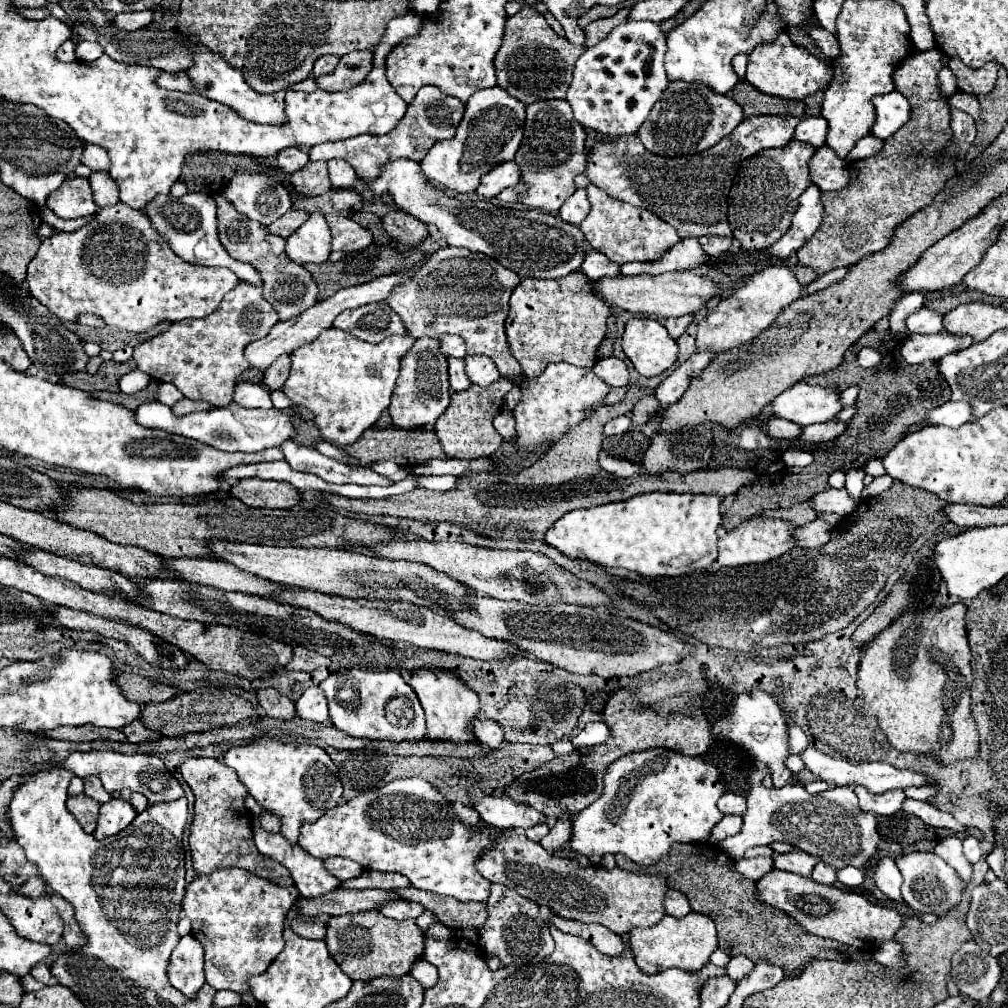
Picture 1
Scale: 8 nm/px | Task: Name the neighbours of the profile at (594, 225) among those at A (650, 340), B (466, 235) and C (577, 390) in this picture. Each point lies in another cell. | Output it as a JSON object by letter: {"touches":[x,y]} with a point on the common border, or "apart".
{"A":"apart","B":{"touches":[583,232]},"C":"apart"}

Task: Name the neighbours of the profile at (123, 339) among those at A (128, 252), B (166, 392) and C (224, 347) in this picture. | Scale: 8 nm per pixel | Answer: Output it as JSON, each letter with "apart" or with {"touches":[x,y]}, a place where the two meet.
{"A":{"touches":[128,330]},"B":"apart","C":{"touches":[147,339]}}

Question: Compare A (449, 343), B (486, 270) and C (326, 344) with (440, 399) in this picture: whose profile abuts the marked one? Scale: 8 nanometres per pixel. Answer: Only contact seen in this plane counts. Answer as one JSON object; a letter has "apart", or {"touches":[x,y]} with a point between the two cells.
{"A":{"touches":[439,348]},"B":{"touches":[427,336]},"C":{"touches":[398,373]}}

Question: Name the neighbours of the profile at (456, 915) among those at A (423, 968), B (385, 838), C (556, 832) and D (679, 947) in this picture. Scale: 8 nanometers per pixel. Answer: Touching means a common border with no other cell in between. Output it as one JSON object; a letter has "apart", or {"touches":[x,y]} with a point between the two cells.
{"A":"apart","B":{"touches":[445,895]},"C":"apart","D":"apart"}

